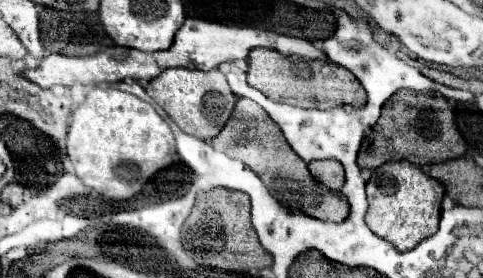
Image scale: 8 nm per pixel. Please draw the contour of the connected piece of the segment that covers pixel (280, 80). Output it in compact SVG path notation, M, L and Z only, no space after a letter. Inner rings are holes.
M253 48L249 52L247 82L261 90L273 102L285 102L303 108L327 110L341 104L363 106L367 100L363 86L347 68L341 68L339 64L331 62L331 76L323 76L323 72L311 72L311 76L303 76L303 72L299 72L299 56L283 56L277 50L267 48Z

